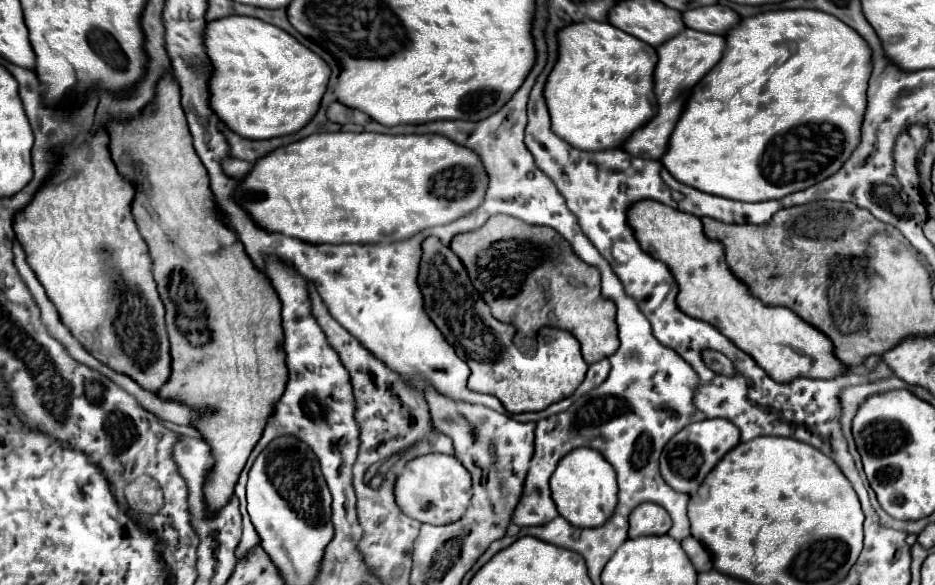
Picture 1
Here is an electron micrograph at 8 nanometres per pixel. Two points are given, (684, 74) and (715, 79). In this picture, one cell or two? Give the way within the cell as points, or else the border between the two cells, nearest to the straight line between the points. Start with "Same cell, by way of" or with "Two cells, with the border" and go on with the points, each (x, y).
Two cells, with the border (665, 152), (669, 137), (683, 112), (693, 87), (722, 59), (726, 45), (724, 36)

